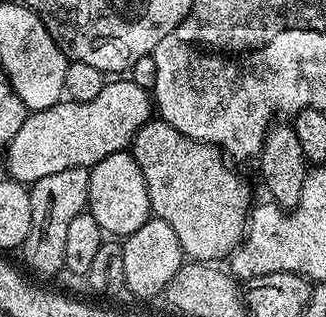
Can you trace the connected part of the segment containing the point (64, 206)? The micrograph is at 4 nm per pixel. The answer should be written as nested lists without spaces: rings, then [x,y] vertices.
[[[87,167],[62,169],[62,173],[50,173],[30,187],[30,233],[26,237],[22,254],[24,259],[40,275],[52,275],[64,271],[66,253],[66,229],[78,213],[88,206],[88,180],[90,171]]]

